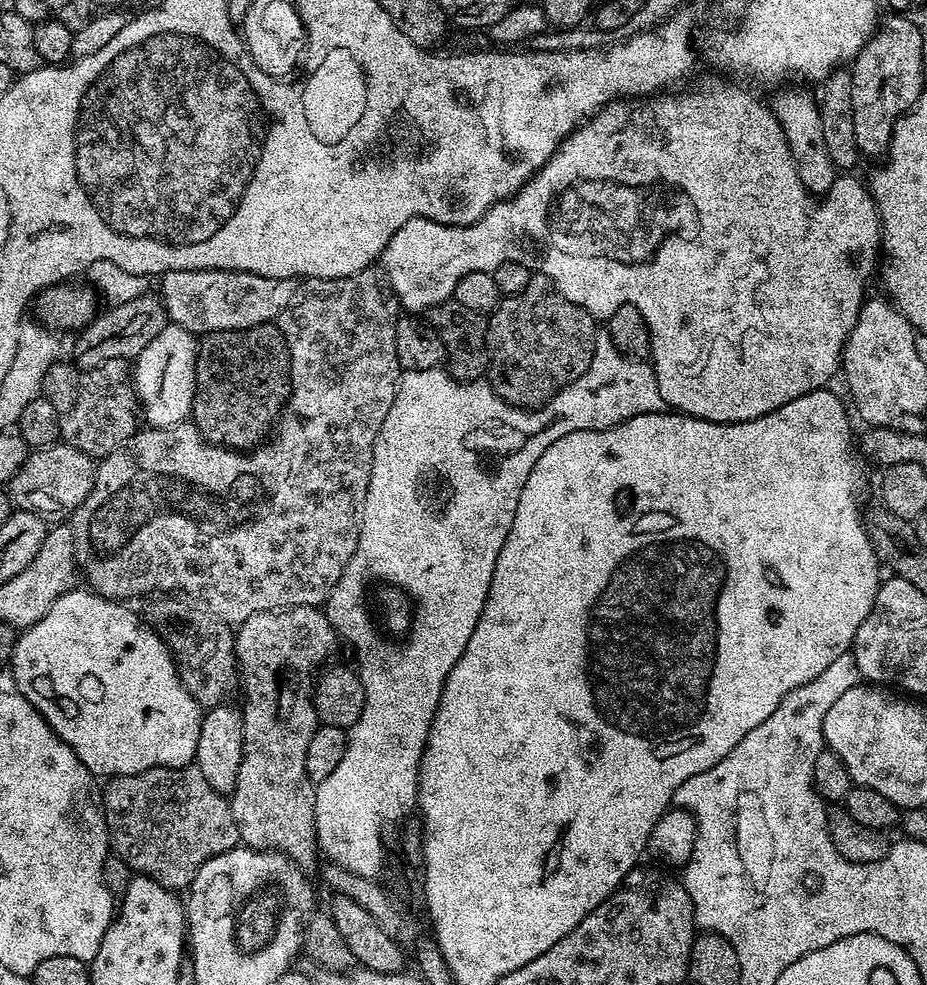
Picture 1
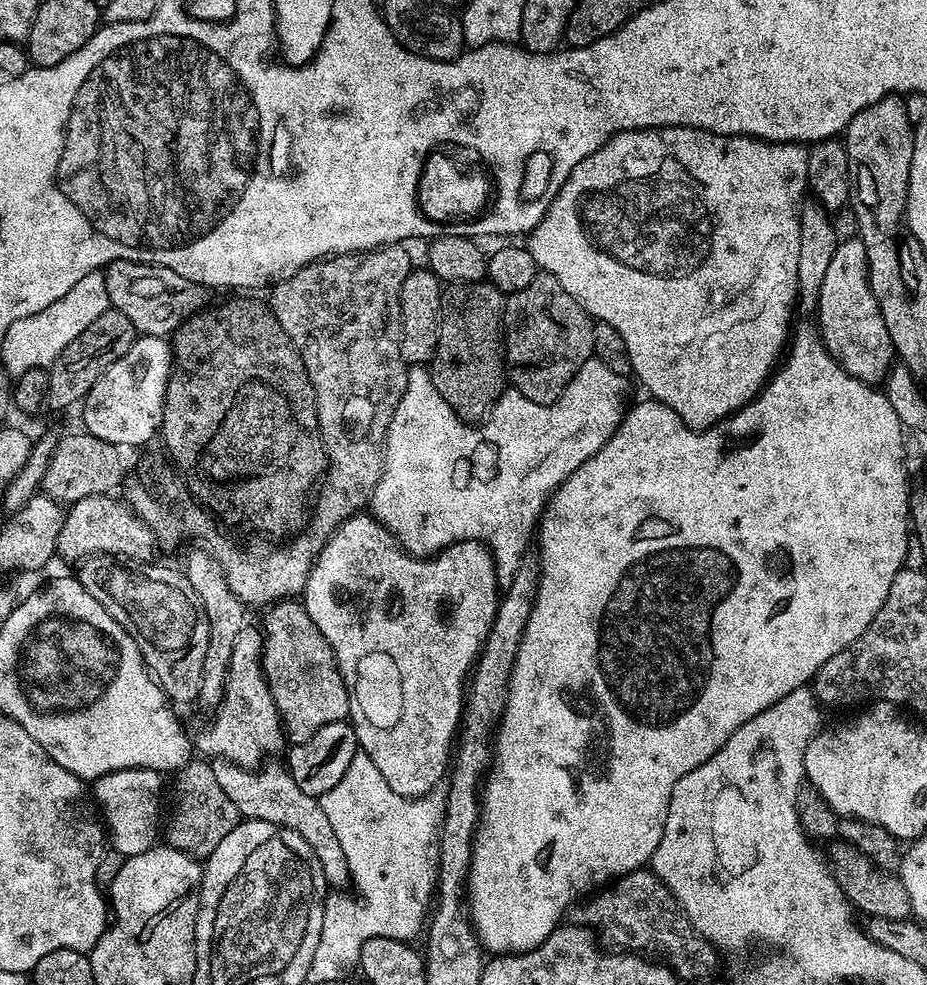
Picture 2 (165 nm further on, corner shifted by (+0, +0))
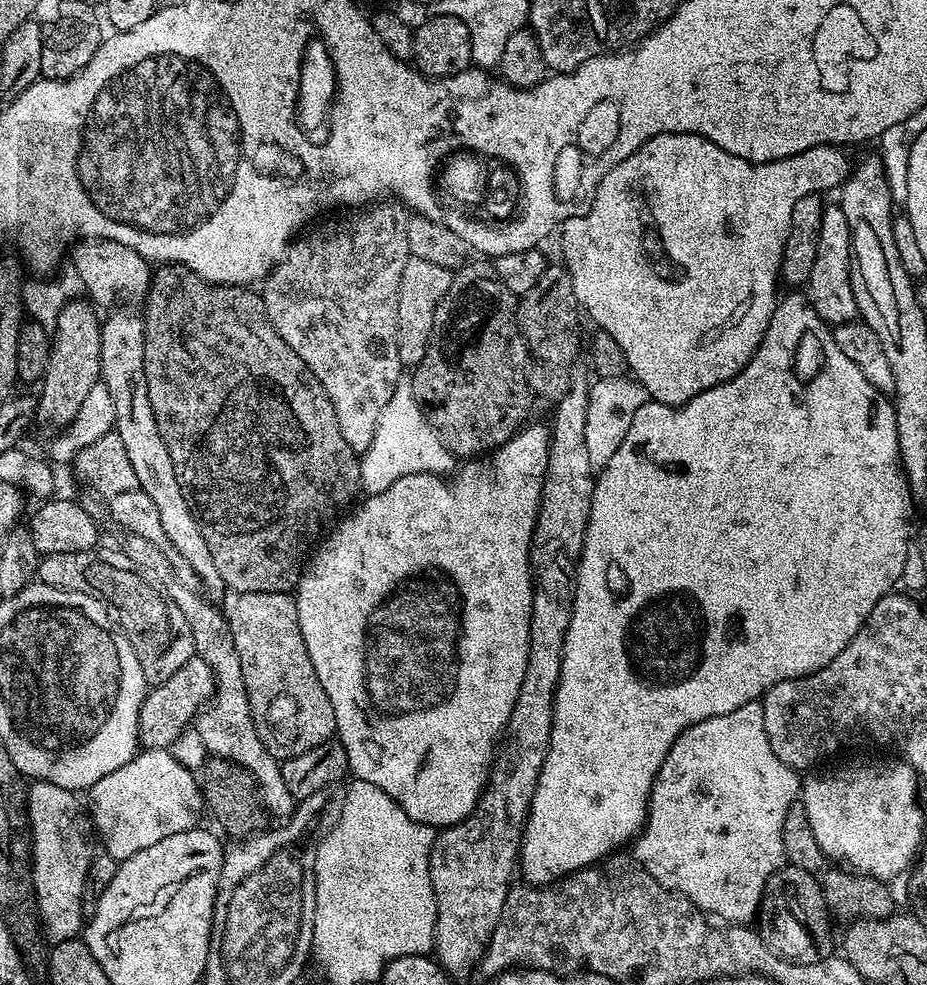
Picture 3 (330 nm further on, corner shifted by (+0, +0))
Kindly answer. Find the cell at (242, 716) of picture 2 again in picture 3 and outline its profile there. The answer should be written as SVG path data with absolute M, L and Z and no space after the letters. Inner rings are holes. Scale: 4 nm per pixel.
M193 658L166 682L155 685L145 695L142 710L138 718L139 747L171 749L172 745L185 735L184 728L193 723L202 709L211 701L214 691L214 673L212 667L204 660Z

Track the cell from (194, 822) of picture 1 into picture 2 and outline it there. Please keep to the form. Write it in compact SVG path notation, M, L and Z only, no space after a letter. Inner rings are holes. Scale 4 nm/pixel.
M194 758L174 774L173 780L174 794L166 830L167 845L197 858L207 858L240 823L240 811L223 792L211 763L205 759Z

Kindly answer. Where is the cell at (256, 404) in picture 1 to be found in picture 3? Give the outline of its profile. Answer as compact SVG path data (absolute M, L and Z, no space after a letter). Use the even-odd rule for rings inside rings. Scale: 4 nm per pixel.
M181 264L159 265L153 271L152 282L142 304L146 342L146 390L150 390L150 410L154 410L154 422L158 422L158 434L162 434L166 450L170 450L170 462L174 462L178 486L182 486L182 494L206 538L206 546L210 546L210 554L214 554L214 567L218 569L225 587L229 591L234 590L233 593L236 594L291 593L300 582L306 557L313 551L314 545L341 513L357 503L356 495L362 487L361 457L350 446L350 442L342 438L338 414L334 414L334 406L326 390L322 390L318 378L314 378L302 358L298 358L298 354L294 354L294 350L282 342L278 330L270 322L263 295L259 291L252 291L256 290L248 286L211 284Z

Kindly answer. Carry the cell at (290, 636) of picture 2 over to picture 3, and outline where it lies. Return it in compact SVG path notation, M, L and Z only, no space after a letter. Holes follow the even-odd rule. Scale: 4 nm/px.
M242 593L235 597L236 605L230 614L232 625L232 637L234 638L234 650L238 654L238 662L242 662L242 678L246 686L246 694L250 702L250 714L254 718L254 726L258 730L258 738L270 750L270 754L277 760L283 762L294 758L298 754L306 754L306 750L314 750L322 742L333 739L336 731L336 719L334 718L334 708L330 703L330 698L326 695L326 690L322 690L322 682L318 682L318 674L314 674L314 662L310 662L310 650L306 650L306 642L302 638L302 626L298 626L298 606L295 599L289 593Z

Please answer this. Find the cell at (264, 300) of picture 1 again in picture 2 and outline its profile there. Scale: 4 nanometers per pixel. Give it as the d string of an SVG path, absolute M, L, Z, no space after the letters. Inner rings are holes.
M116 260L103 269L103 273L109 305L115 311L126 314L126 318L134 322L137 333L146 336L171 337L185 320L209 303L210 292L204 285L190 282L182 278L182 274L174 274L174 270L158 268L155 264Z

